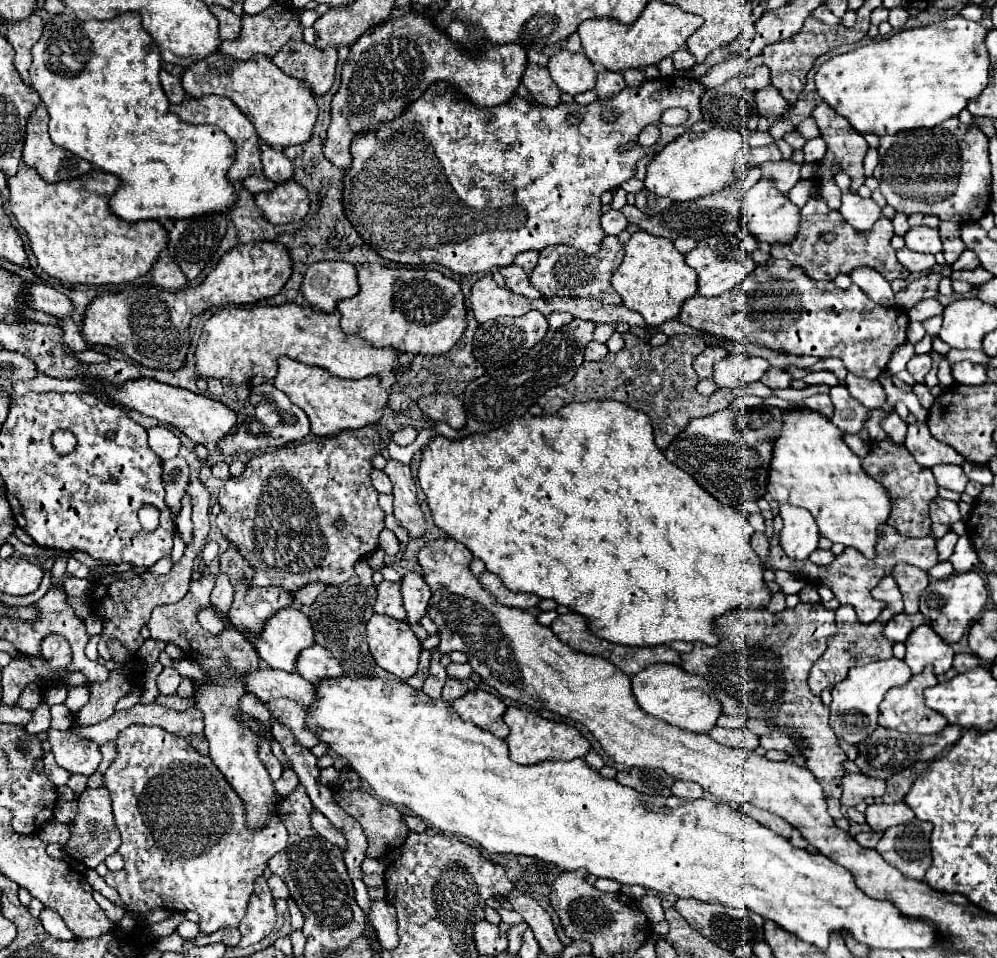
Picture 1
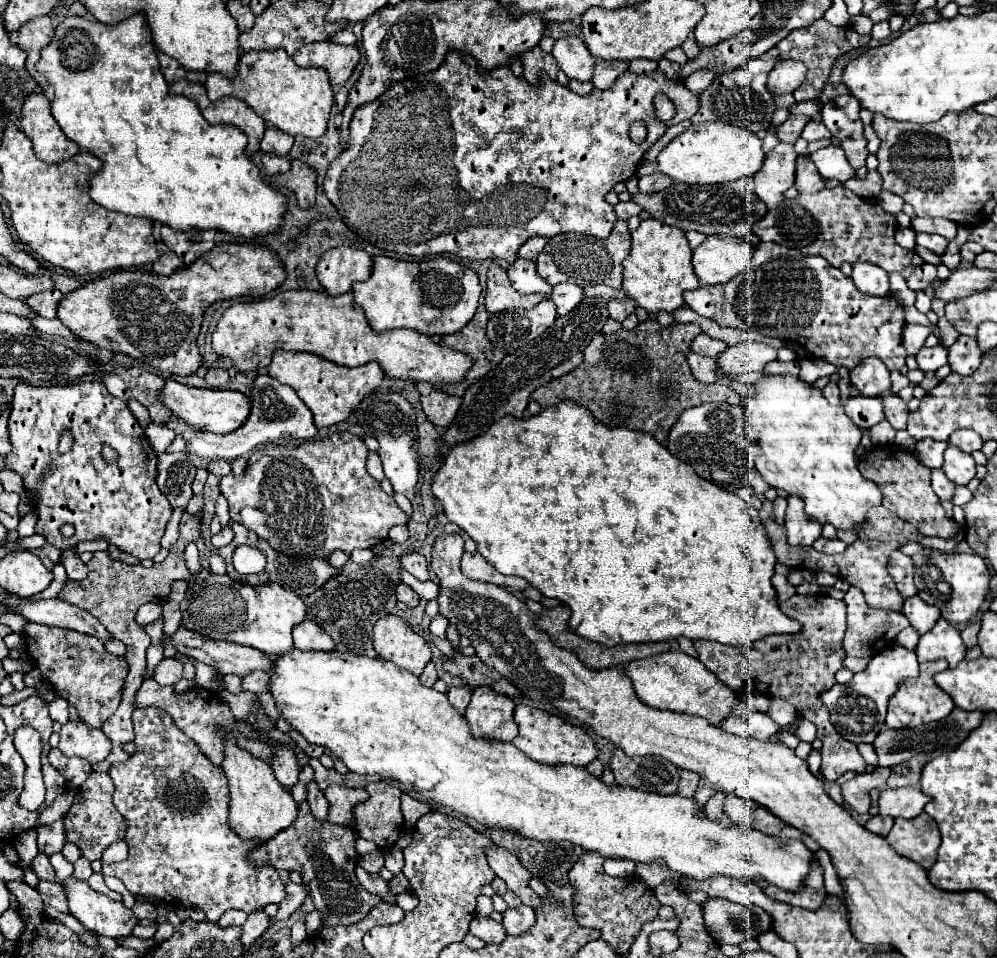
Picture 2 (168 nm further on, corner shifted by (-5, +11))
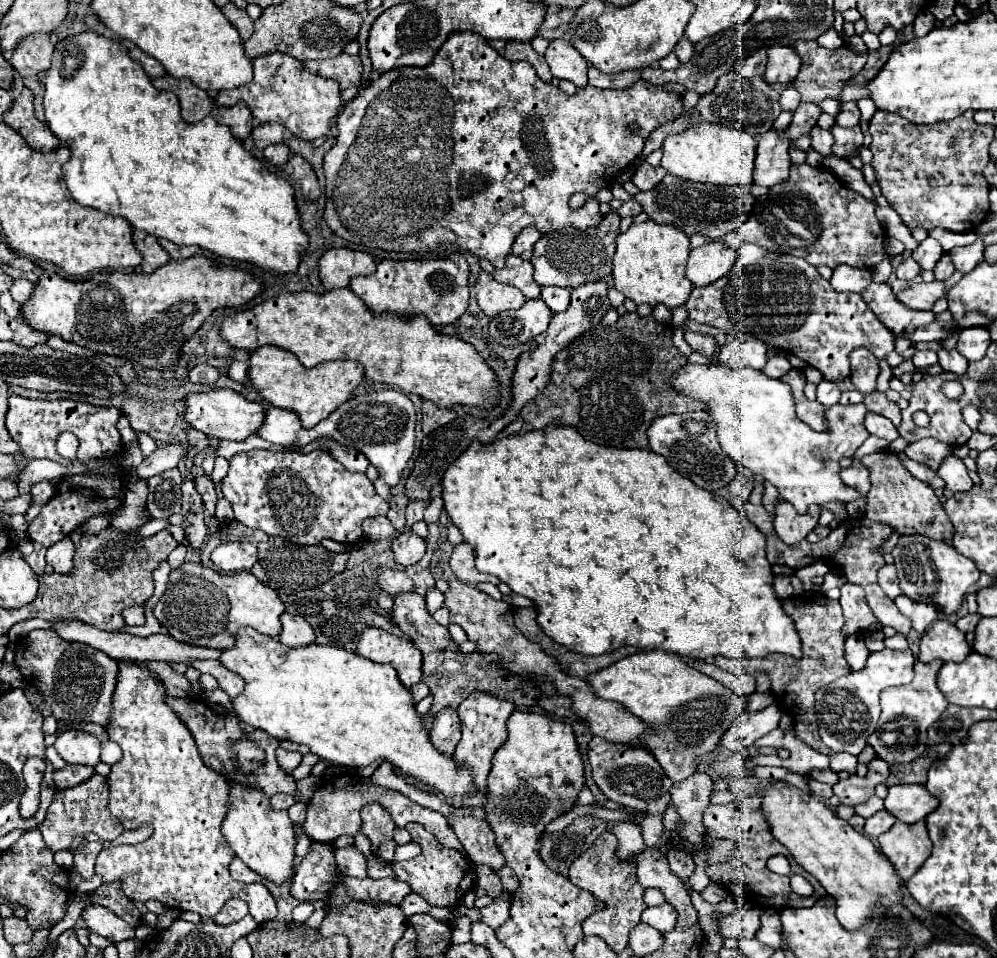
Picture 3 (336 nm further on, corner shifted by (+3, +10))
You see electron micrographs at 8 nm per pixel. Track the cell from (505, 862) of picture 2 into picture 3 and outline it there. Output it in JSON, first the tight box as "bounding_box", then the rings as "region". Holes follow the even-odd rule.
{"bounding_box":[451,817,505,871],"region":[[[459,817],[453,819],[451,829],[463,843],[463,849],[471,861],[485,863],[495,871],[505,865],[505,859],[501,857],[501,851],[495,843],[495,835],[489,823],[473,817]]]}

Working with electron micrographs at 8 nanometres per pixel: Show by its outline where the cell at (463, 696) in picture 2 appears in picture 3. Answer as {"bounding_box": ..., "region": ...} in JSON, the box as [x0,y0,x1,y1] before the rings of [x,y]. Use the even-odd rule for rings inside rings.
{"bounding_box":[429,707,461,757],"region":[[[449,707],[439,711],[433,719],[433,727],[429,735],[431,735],[431,743],[437,745],[437,751],[453,757],[453,751],[461,739],[461,727],[459,727],[457,713]]]}

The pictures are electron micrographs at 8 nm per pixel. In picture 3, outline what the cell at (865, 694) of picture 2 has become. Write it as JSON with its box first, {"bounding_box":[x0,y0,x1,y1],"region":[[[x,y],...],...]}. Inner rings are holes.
{"bounding_box":[815,649,915,755],"region":[[[883,649],[879,653],[871,653],[867,665],[861,671],[849,673],[847,677],[831,683],[825,689],[815,693],[815,711],[817,711],[817,727],[823,743],[833,751],[845,751],[851,755],[859,755],[867,745],[867,737],[875,731],[881,707],[879,707],[879,693],[887,687],[899,687],[911,683],[913,679],[913,663],[915,657],[911,649],[893,651]]]}

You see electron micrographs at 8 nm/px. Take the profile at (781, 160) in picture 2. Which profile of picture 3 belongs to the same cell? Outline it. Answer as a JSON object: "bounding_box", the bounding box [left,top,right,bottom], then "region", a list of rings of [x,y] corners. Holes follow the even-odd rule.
{"bounding_box":[755,131,789,187],"region":[[[767,131],[761,135],[757,145],[757,159],[755,159],[755,183],[763,187],[773,187],[789,177],[789,137],[785,131]]]}

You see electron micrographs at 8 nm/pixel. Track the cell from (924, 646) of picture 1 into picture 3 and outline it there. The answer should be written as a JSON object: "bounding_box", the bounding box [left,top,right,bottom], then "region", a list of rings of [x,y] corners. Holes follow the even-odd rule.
{"bounding_box":[919,619,971,663],"region":[[[937,619],[933,627],[929,627],[919,643],[919,661],[931,663],[933,659],[943,661],[963,661],[971,653],[971,645],[965,639],[955,623],[949,619]]]}

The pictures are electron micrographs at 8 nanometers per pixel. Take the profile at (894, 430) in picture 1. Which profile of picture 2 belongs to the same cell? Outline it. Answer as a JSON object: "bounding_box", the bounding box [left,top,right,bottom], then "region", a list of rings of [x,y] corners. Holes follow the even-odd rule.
{"bounding_box":[881,390,909,430],"region":[[[891,390],[883,392],[881,394],[885,398],[885,418],[889,420],[889,424],[895,428],[895,430],[903,430],[907,428],[907,416],[909,416],[909,410],[907,410],[907,404],[891,394]]]}

